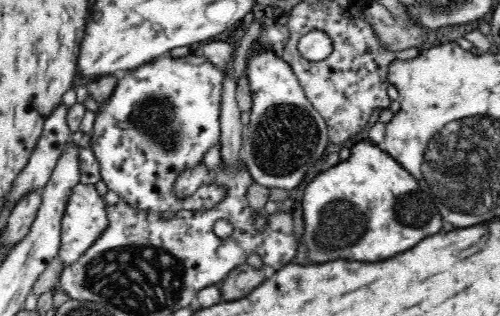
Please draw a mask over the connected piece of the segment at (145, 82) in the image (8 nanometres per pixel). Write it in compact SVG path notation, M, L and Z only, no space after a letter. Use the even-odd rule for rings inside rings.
M191 53L186 57L164 56L160 59L157 58L156 61L138 68L135 72L126 74L123 79L117 81L114 92L110 98L100 104L98 111L95 113L90 137L90 150L92 150L92 154L96 156L98 161L101 181L106 183L108 189L110 191L114 191L114 193L119 196L120 200L124 200L124 202L128 203L128 206L132 206L132 208L136 208L138 210L144 210L144 212L161 214L163 211L177 212L182 208L185 210L196 210L210 209L210 207L214 207L214 205L216 205L216 203L224 197L224 194L222 194L224 193L224 186L202 186L199 187L192 195L180 198L175 194L175 183L176 179L182 175L182 171L198 167L200 163L203 163L204 154L208 153L209 149L212 149L212 147L219 143L219 119L223 89L222 80L222 70L210 63L206 57L196 57L196 55Z

